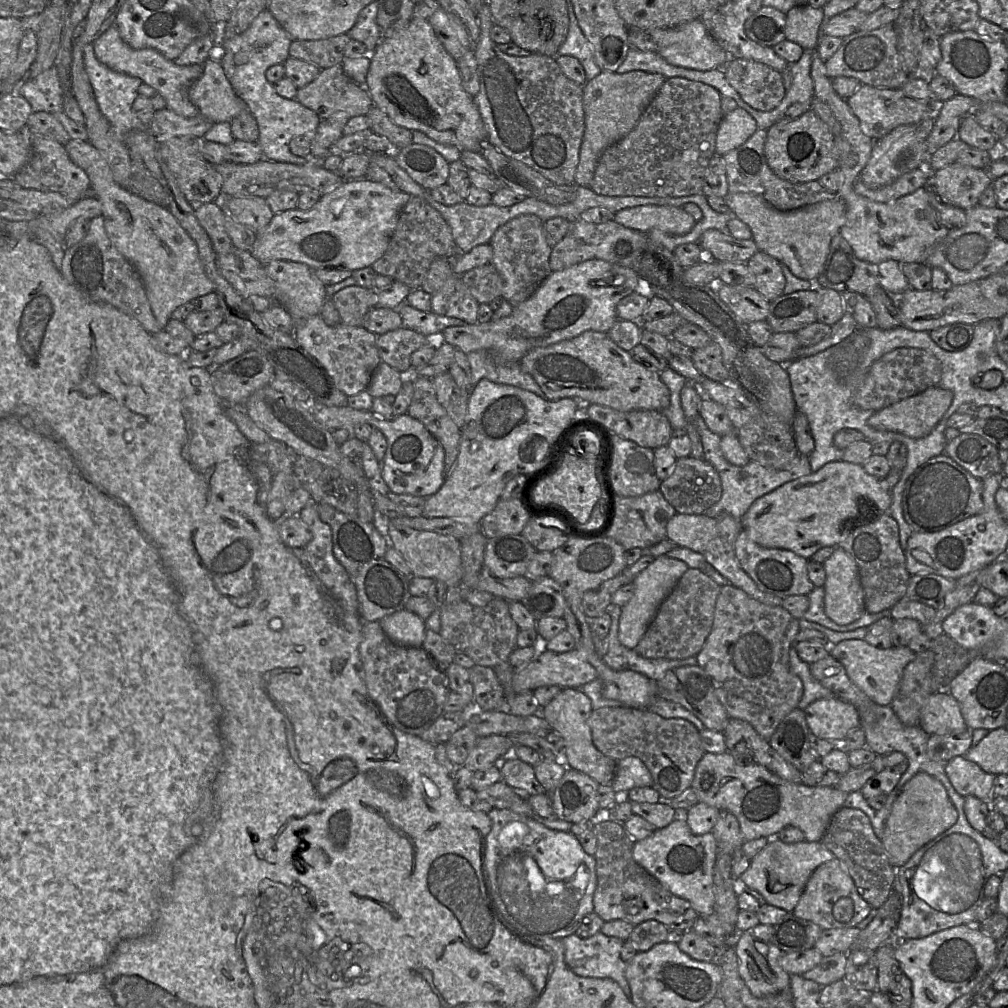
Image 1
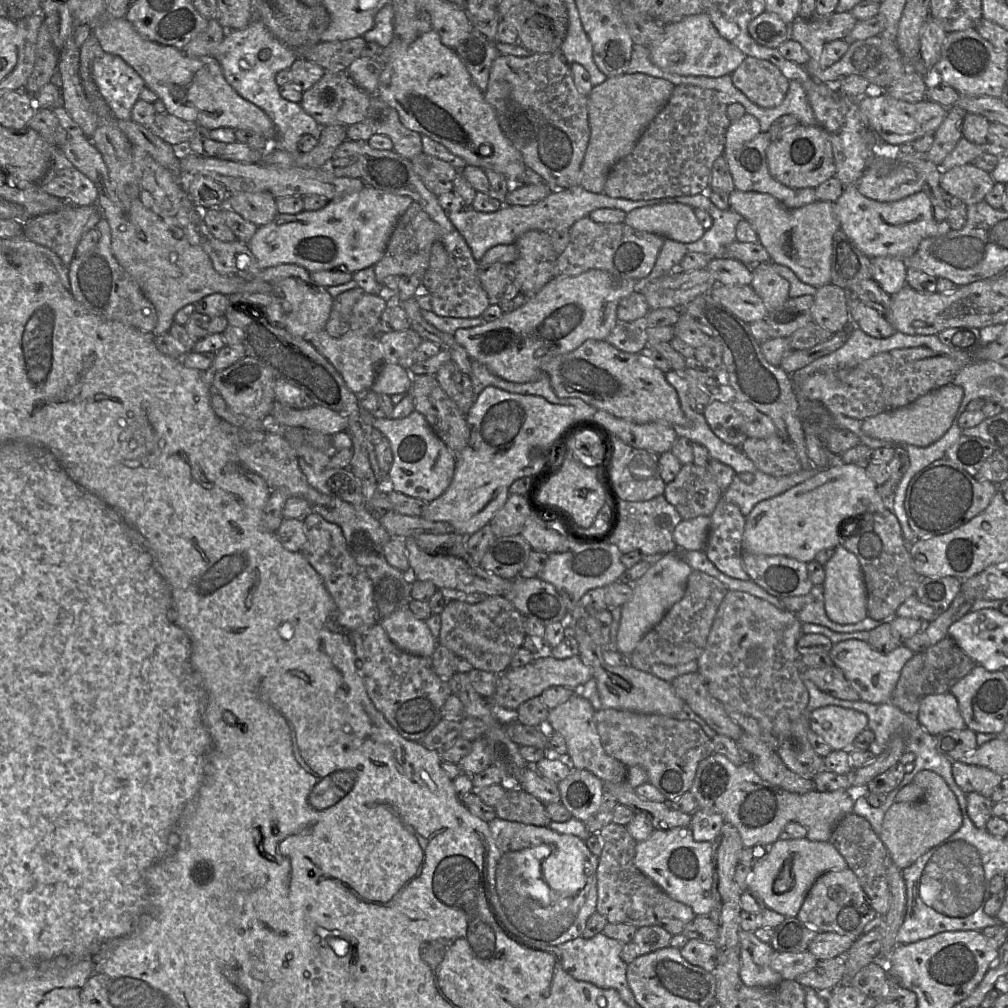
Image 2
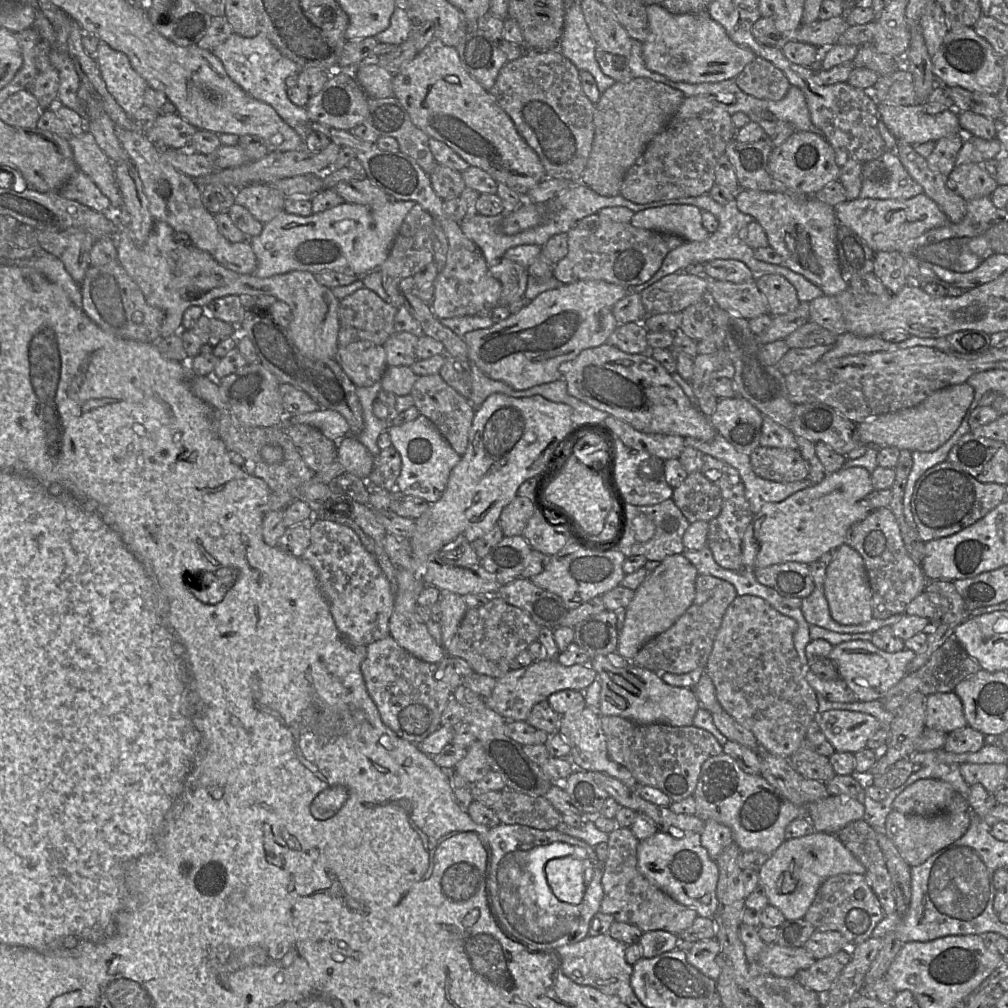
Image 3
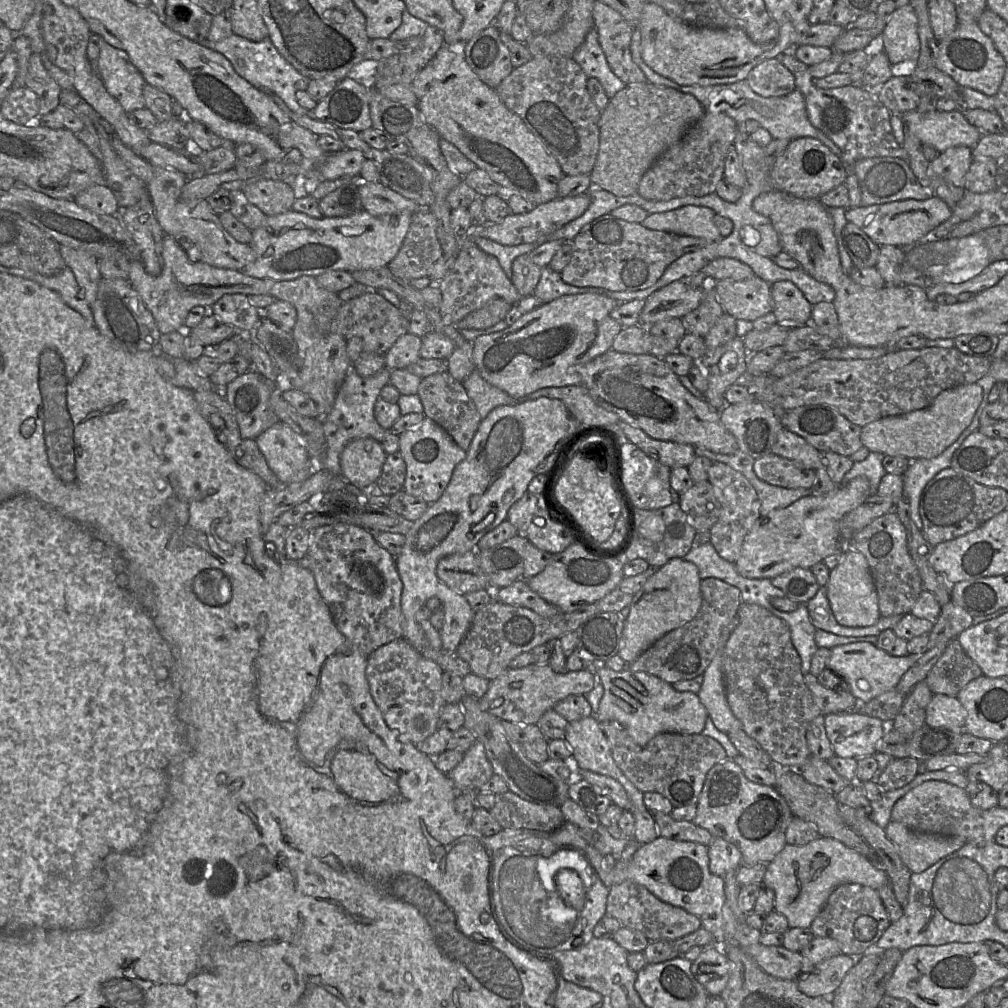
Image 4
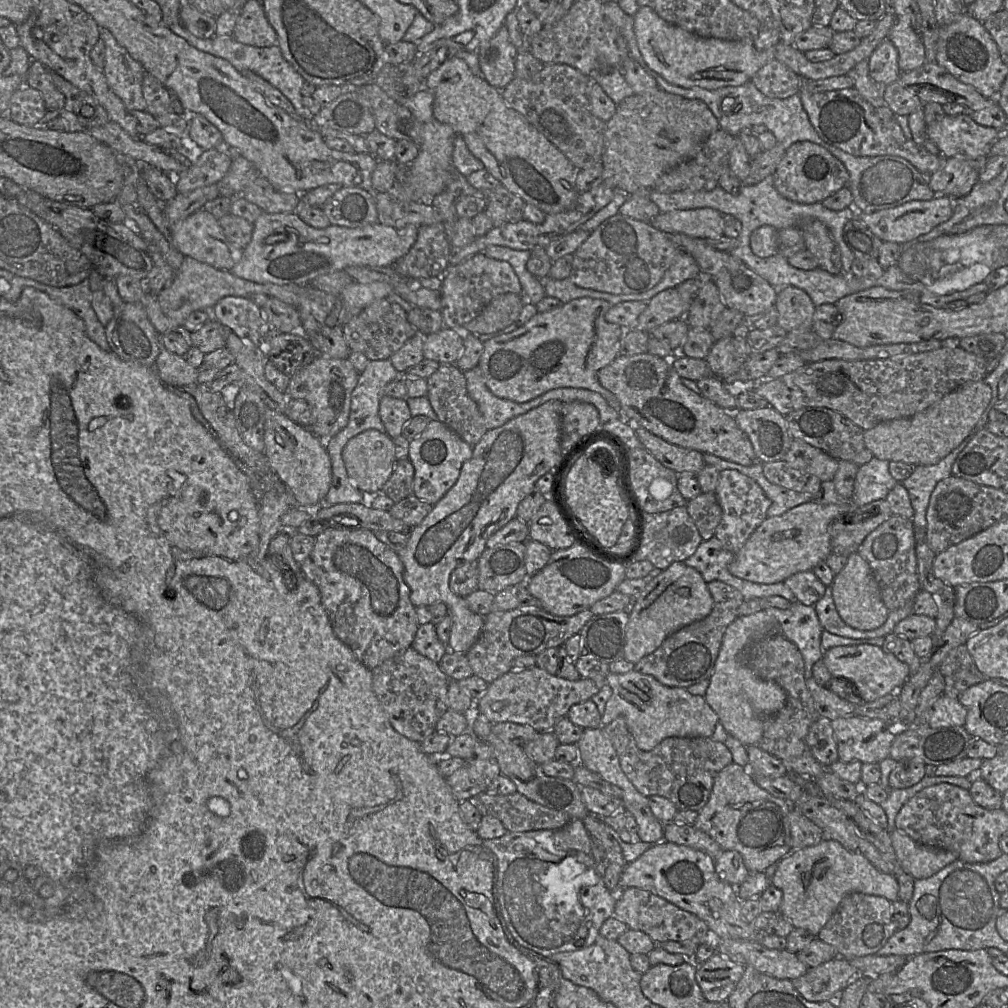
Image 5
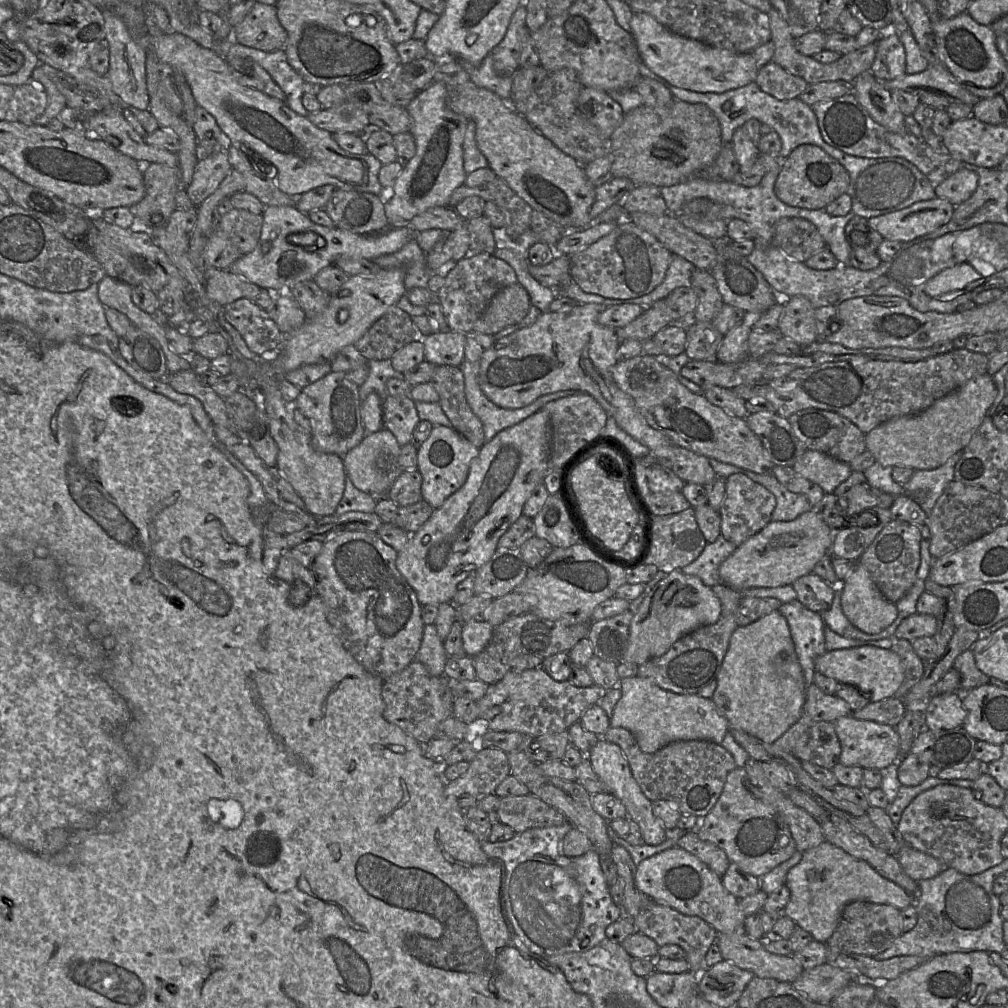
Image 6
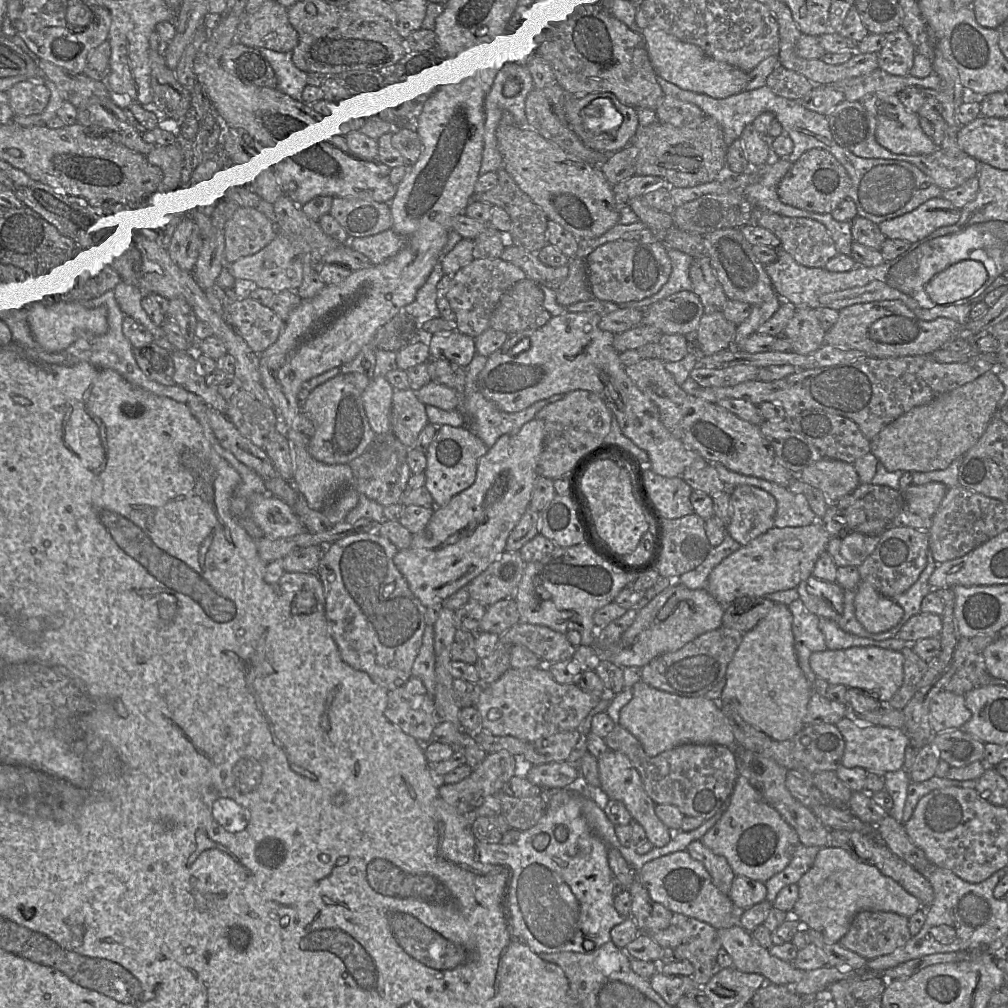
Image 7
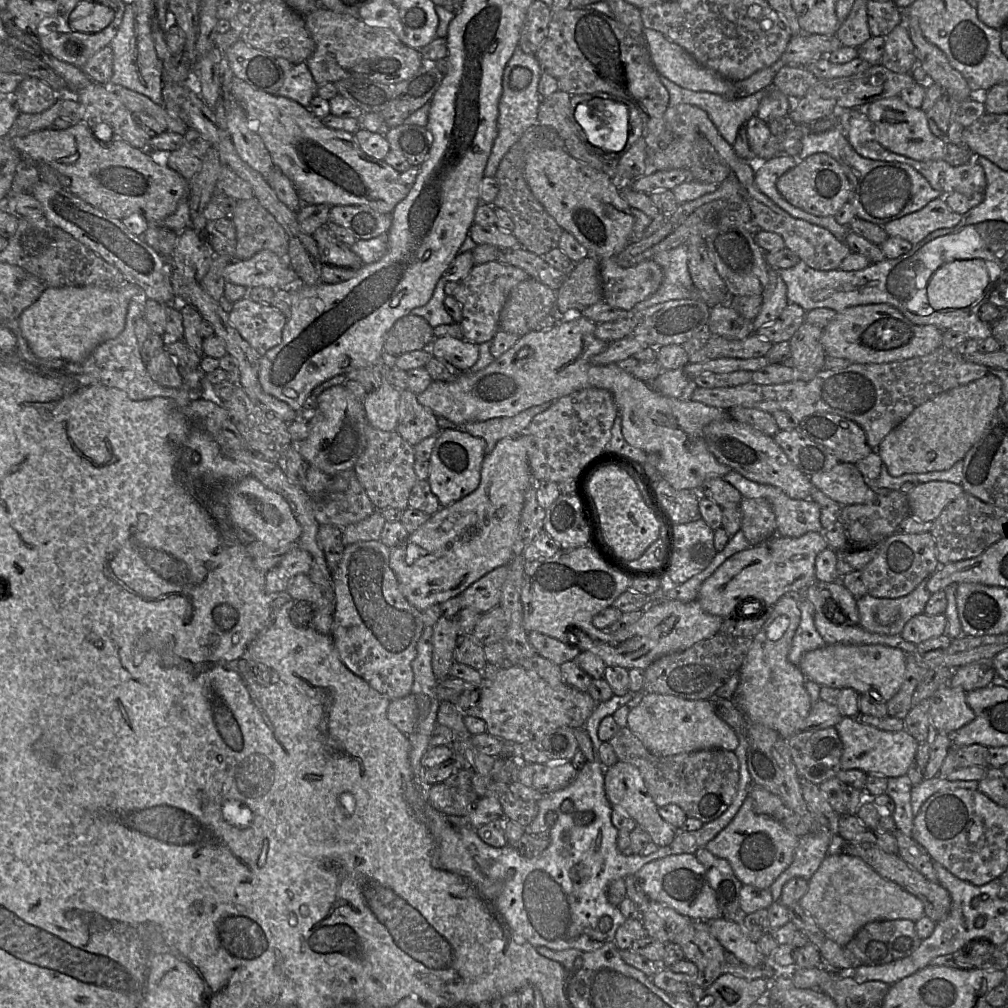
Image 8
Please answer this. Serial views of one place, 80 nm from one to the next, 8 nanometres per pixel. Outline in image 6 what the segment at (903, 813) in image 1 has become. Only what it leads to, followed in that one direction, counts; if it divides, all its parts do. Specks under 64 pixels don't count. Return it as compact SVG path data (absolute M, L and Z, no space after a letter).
M908 844L897 853L896 858L905 873L916 882L933 878L948 867L939 859L921 852Z

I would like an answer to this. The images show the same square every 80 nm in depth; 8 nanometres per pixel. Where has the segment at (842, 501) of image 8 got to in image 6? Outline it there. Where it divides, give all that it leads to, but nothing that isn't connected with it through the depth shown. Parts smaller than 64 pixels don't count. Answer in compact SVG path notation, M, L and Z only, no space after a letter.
M808 449L792 468L802 477L818 484L825 493L834 493L853 471L849 463L811 449Z

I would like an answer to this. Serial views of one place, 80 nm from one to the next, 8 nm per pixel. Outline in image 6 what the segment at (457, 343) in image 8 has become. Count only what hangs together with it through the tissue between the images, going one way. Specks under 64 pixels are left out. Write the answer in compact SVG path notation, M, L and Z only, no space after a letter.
M447 331L423 338L425 360L435 366L460 367L465 361L466 335Z

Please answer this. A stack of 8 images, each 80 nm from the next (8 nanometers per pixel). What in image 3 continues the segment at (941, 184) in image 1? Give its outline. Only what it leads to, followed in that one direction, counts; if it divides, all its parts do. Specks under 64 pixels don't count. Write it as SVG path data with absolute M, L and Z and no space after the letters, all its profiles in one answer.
M981 163L956 166L948 176L950 187L966 201L991 196L998 183Z

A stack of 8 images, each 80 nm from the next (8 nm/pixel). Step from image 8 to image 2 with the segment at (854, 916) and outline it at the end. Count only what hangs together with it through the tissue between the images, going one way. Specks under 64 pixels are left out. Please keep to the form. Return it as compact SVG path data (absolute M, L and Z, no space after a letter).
M806 837L791 840L779 838L752 867L748 887L759 894L766 908L785 918L797 917L809 890L821 875L847 868L847 862L829 841L811 841Z

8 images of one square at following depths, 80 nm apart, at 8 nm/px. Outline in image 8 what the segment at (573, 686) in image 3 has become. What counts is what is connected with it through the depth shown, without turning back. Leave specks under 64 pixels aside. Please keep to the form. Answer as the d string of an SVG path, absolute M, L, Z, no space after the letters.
M509 664L501 667L494 677L483 678L479 688L481 695L478 703L462 713L463 716L471 715L483 719L487 726L486 732L513 744L524 744L537 740L562 727L583 728L598 705L588 692L579 691L569 685L552 687L536 673L521 666Z

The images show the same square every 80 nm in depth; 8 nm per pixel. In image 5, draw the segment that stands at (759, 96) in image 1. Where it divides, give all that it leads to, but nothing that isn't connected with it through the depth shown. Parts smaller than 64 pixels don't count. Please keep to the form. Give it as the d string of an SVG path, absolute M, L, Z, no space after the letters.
M775 59L761 67L750 82L765 96L778 99L799 94L801 87L801 77Z

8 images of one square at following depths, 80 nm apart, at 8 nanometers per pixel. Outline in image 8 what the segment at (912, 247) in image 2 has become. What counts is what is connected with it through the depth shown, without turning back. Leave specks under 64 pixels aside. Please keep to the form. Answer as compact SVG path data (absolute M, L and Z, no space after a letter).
M938 197L922 209L882 227L889 237L899 237L915 245L935 230L956 227L961 219L961 214L953 211L943 197Z

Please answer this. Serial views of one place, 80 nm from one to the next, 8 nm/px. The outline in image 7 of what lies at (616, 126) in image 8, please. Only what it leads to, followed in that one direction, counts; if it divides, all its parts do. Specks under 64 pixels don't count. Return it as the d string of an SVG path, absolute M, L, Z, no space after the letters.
M595 98L580 111L584 127L591 133L611 132L622 119L609 98Z

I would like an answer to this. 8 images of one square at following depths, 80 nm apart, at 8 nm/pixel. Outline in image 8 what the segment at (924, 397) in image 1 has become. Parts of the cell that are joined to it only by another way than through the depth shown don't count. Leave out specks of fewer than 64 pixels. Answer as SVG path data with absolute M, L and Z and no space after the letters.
M988 372L984 377L966 385L948 390L921 404L880 443L876 451L888 473L893 477L903 474L927 473L949 470L956 462L962 460L970 448L979 441L1000 407L1002 382Z

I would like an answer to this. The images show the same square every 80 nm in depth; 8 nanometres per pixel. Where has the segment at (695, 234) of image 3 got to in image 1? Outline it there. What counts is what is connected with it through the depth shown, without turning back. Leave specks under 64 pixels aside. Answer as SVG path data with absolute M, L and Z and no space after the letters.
M644 205L615 212L614 220L642 233L658 229L672 235L689 233L696 224L694 218L682 207Z

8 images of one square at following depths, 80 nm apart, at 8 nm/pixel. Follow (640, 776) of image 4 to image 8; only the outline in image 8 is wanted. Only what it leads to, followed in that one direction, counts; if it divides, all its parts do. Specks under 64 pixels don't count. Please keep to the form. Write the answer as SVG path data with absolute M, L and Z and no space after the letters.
M627 727L620 728L608 743L619 761L629 763L639 770L649 794L658 807L675 804L681 807L689 818L709 823L719 818L735 797L739 782L739 761L733 751L708 749L659 757L651 754Z

